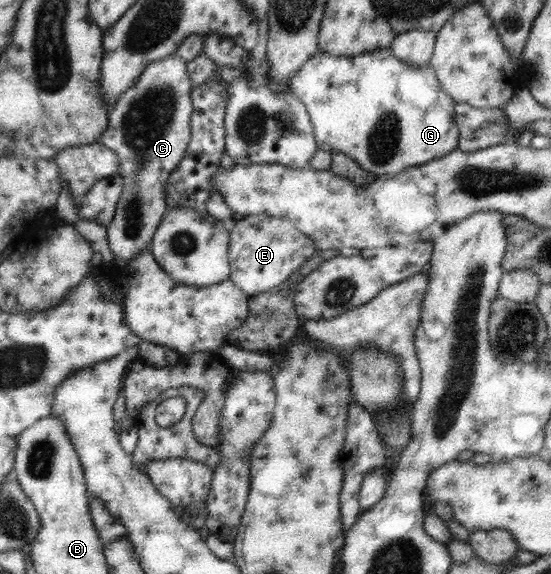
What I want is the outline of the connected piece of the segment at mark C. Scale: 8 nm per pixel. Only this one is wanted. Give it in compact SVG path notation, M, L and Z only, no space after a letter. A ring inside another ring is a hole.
M171 54L151 62L137 78L137 81L134 81L125 93L111 103L108 111L108 122L98 143L114 151L120 161L118 174L122 177L121 193L117 201L115 216L106 227L106 231L109 247L115 257L115 270L121 281L127 264L150 245L159 223L167 213L165 184L172 171L183 159L191 139L190 115L193 111L191 92L191 80L186 68L186 61L176 54Z

